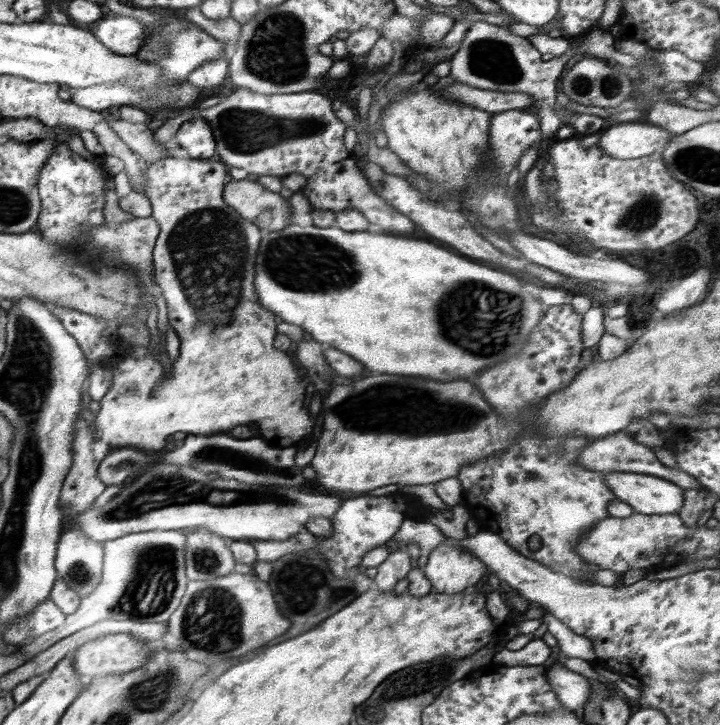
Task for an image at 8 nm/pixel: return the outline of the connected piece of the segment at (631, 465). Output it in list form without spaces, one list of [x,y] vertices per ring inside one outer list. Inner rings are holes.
[[[625,429],[616,433],[606,435],[600,439],[594,439],[576,458],[576,463],[590,469],[591,471],[606,472],[640,472],[642,474],[650,474],[664,478],[670,482],[674,482],[676,486],[680,486],[683,490],[686,488],[698,488],[703,490],[702,483],[698,482],[696,478],[690,476],[683,470],[665,466],[662,462],[658,461],[655,451],[640,442],[637,442]]]

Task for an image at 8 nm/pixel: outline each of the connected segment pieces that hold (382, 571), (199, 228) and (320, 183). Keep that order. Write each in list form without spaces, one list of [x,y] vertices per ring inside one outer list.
[[[406,548],[389,553],[386,560],[376,567],[378,572],[373,578],[373,588],[380,592],[390,592],[398,580],[407,578],[411,568],[410,554]]]
[[[175,157],[158,160],[146,169],[144,190],[151,202],[151,217],[159,226],[152,260],[155,281],[166,300],[169,326],[180,337],[180,353],[168,376],[152,354],[142,358],[126,356],[112,368],[112,385],[99,401],[100,411],[94,415],[92,425],[82,416],[74,423],[72,466],[62,483],[59,498],[62,510],[81,513],[94,504],[107,487],[97,475],[98,465],[117,448],[158,451],[164,448],[167,436],[175,432],[212,434],[251,423],[257,424],[259,430],[262,428],[262,438],[268,438],[272,446],[292,447],[319,429],[319,419],[312,420],[304,407],[308,374],[294,365],[286,351],[276,350],[276,318],[260,304],[254,293],[254,264],[261,241],[260,229],[224,201],[229,169],[222,161]]]
[[[352,155],[319,170],[312,176],[308,176],[306,186],[300,192],[306,195],[311,211],[326,209],[332,210],[336,214],[342,210],[356,209],[366,216],[372,226],[378,224],[378,226],[382,226],[382,230],[396,232],[396,234],[412,234],[412,230],[417,226],[407,216],[396,212],[395,208],[392,208],[386,200],[380,198],[370,188],[369,182],[366,180],[364,172],[362,172],[360,162]]]

